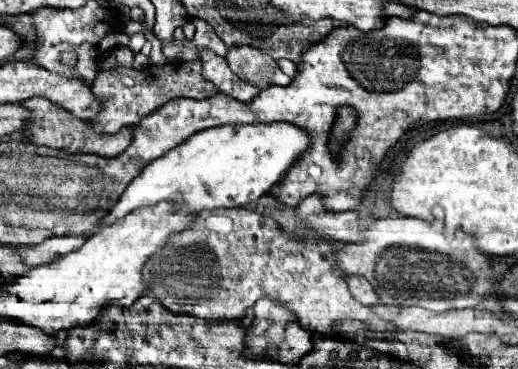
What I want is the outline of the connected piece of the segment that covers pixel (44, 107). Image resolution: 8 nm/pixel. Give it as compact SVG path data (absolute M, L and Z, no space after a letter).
M30 98L30 100L24 100L22 104L32 112L32 118L28 122L28 130L30 130L28 140L34 144L50 146L50 148L64 148L68 152L90 152L104 158L114 158L122 154L126 146L130 146L132 142L134 128L130 126L122 128L116 134L100 134L82 118L74 118L74 114L70 114L68 110L62 110L62 106L54 106L48 98Z

